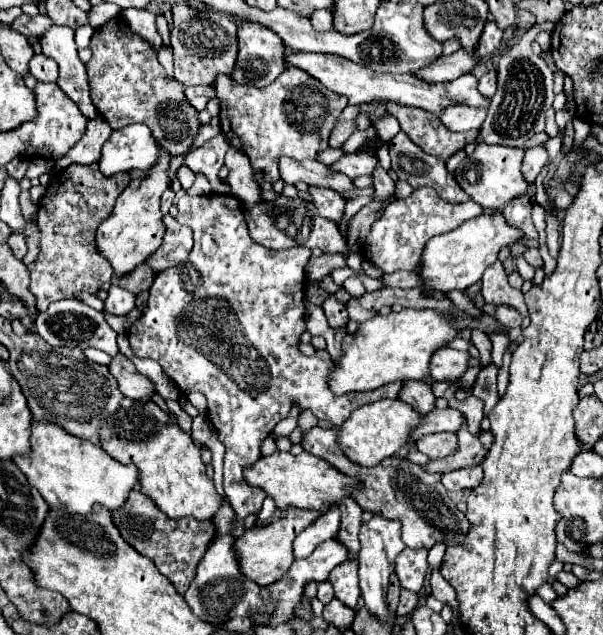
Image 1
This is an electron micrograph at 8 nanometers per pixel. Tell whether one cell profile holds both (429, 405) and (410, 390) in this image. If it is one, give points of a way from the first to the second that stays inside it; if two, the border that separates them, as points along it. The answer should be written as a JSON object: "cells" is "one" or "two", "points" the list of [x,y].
{"cells":"one","points":[[419,399]]}

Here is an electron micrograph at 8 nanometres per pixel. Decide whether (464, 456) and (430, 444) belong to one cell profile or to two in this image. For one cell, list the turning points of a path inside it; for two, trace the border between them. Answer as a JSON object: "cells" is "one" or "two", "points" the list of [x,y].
{"cells":"two","points":[[431,459],[444,459],[446,456],[452,455],[457,450],[458,441],[455,432]]}

